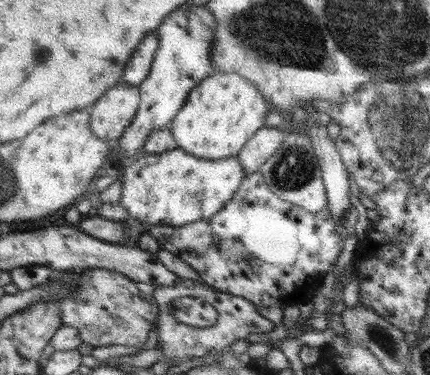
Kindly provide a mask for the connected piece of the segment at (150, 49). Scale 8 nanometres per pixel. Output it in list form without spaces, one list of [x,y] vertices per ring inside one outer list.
[[[156,33],[147,36],[126,64],[123,82],[139,87],[150,75],[158,49],[159,39]]]

